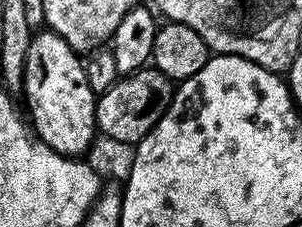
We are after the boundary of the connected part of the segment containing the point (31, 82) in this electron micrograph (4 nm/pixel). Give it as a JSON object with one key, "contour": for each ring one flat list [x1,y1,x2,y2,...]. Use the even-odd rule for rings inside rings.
{"contour":[[39,31,32,36,29,43,29,55,25,59,23,68,22,96,27,97,27,109,31,112,30,120,33,122,34,136,45,142,54,153,60,153,63,157,82,158,83,152,94,143,95,137,97,138,95,127,97,95,89,87,89,79,85,75,85,64,80,54,73,52,64,37,50,31]]}

